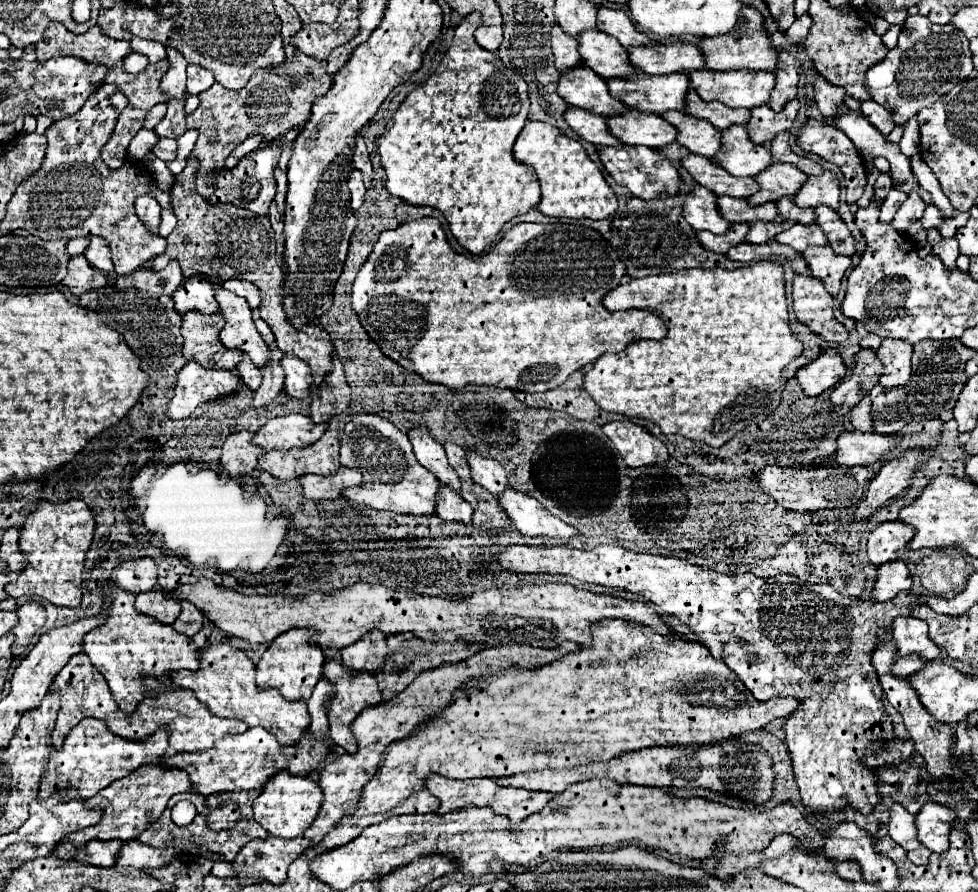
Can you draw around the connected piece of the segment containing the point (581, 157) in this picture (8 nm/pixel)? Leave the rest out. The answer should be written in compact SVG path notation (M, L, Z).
M528 121L514 143L514 157L520 163L532 165L536 169L542 187L542 199L538 203L538 211L542 211L544 215L576 217L576 219L582 217L606 219L616 211L618 207L616 193L604 181L600 169L588 157L586 149L578 141L566 137L560 129L548 123Z

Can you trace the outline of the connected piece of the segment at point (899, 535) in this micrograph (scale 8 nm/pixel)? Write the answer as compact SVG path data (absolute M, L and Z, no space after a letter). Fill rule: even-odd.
M900 521L880 523L868 535L868 559L874 565L894 561L902 555L910 539L912 539L912 527L902 525Z

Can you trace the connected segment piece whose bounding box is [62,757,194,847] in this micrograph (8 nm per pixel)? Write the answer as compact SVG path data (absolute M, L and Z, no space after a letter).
M164 757L156 763L146 763L146 765L138 767L136 771L132 771L130 775L116 779L112 785L104 787L94 797L86 799L88 807L100 805L104 809L100 823L68 835L66 839L62 839L62 843L72 843L74 847L82 847L90 839L102 839L102 841L120 839L122 843L126 843L126 841L138 837L144 829L148 829L148 825L152 825L160 817L160 813L166 809L166 803L172 795L194 789L188 773L184 773L178 767L166 767L162 761L164 761Z

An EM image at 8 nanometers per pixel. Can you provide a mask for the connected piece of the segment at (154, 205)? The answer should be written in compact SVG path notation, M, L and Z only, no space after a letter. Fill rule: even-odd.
M140 195L136 199L134 207L136 207L136 215L140 217L140 221L144 221L144 225L148 225L148 229L152 229L152 233L158 233L160 211L162 211L158 201L152 195Z

